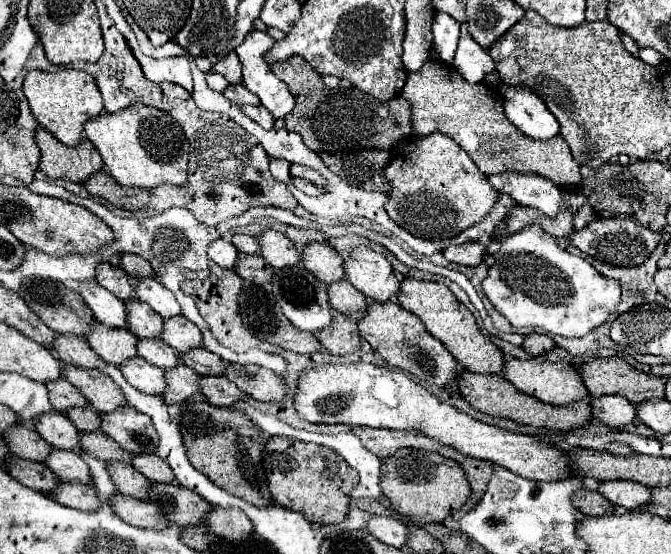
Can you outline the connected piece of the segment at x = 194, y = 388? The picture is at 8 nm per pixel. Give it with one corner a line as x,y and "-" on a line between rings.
183,364
173,366
173,370
165,370
165,380
167,388
161,398
167,404
179,404
199,392
199,374

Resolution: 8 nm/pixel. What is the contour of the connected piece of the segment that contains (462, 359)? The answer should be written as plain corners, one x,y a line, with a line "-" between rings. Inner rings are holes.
407,276
401,280
397,300
405,310
413,312
425,324
429,334
435,336
461,366
477,374
501,374
505,362
503,352
487,336
479,332
475,316
451,294
451,290
445,284
415,280

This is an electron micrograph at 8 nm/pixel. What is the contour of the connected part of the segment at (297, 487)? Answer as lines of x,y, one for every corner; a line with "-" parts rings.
273,436
263,450
263,466
267,472
269,492
281,506
301,512
317,524
337,524
345,520
349,492
359,482
359,474
333,450
319,444

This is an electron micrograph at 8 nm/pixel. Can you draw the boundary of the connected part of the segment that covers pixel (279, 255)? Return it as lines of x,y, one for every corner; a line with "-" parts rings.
269,228
263,230
259,236
259,246
261,246
261,256
273,268
285,268
299,262
299,250
295,248
295,244
277,230

